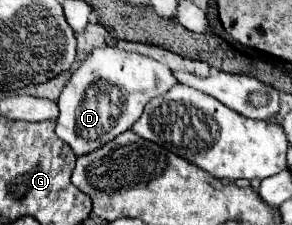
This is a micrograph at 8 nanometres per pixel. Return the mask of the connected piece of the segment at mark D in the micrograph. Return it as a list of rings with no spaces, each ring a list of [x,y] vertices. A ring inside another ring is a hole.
[[[116,46],[96,48],[72,74],[58,98],[60,116],[56,122],[56,134],[74,150],[76,156],[88,154],[130,130],[148,100],[168,92],[176,82],[178,80],[172,76],[168,66],[148,56],[124,52]]]

